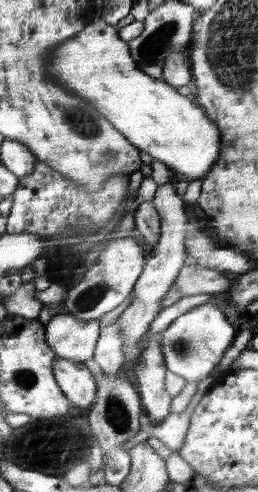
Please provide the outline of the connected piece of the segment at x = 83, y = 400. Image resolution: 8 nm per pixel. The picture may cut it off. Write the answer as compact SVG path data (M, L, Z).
M59 356L55 360L55 377L73 405L93 407L98 398L99 385L93 371L84 361Z

